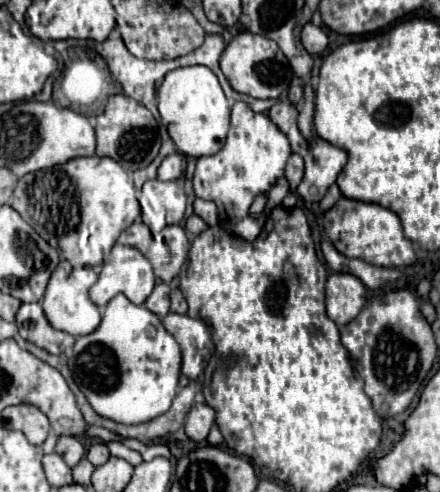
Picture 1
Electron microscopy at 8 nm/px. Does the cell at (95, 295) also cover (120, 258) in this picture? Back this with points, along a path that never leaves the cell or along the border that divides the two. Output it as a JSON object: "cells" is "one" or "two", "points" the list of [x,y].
{"cells":"one","points":[[114,277]]}

